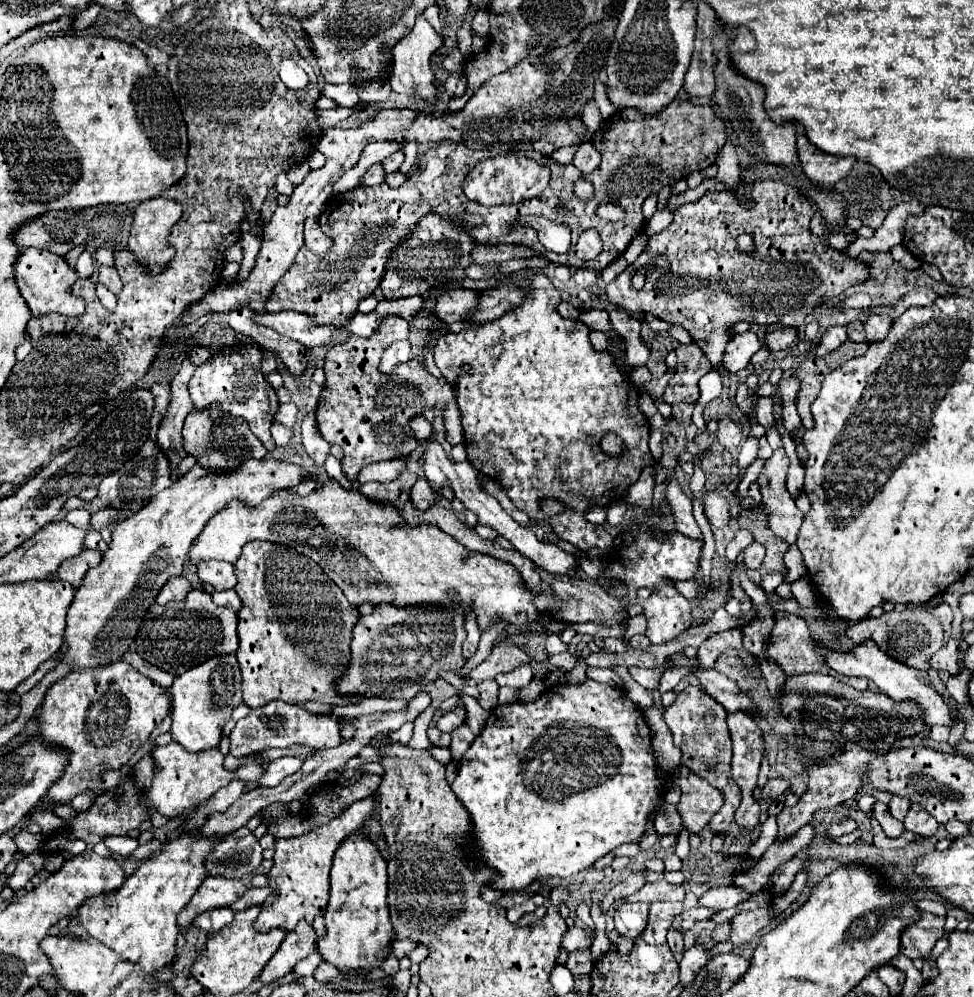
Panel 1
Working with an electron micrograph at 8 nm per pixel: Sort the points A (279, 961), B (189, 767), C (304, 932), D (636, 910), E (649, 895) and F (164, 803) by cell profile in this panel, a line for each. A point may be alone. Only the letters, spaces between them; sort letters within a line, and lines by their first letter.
A C
B F
D
E

